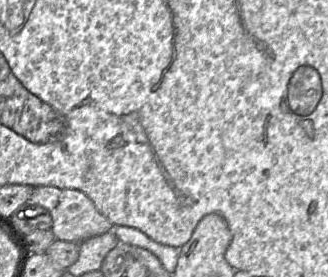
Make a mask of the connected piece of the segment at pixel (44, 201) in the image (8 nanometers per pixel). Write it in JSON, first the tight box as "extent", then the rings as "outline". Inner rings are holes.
{"extent":[28,186,113,243],"outline":[[[55,186],[34,187],[28,204],[40,206],[51,214],[53,219],[51,230],[57,240],[81,243],[113,229],[113,224],[96,209],[93,201],[77,189],[61,189]]]}

